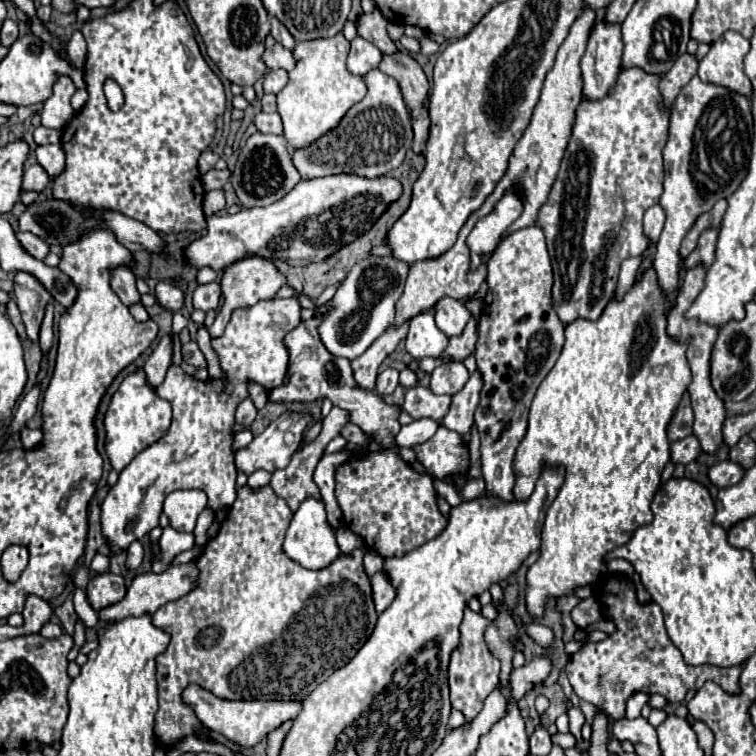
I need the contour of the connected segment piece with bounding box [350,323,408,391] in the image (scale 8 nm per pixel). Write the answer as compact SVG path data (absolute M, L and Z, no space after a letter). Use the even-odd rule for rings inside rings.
M404 323L400 327L390 327L360 357L350 361L352 363L352 371L354 371L354 379L356 379L356 383L362 389L376 391L374 383L376 383L378 367L396 349L398 341L406 337L406 331L408 331L408 323Z

